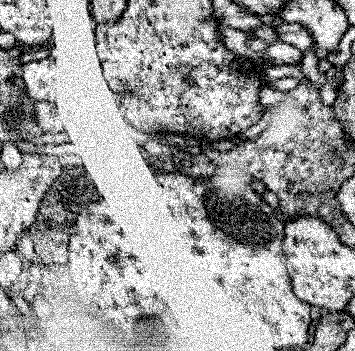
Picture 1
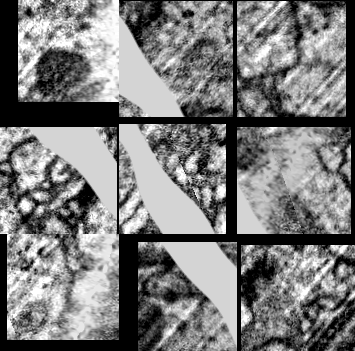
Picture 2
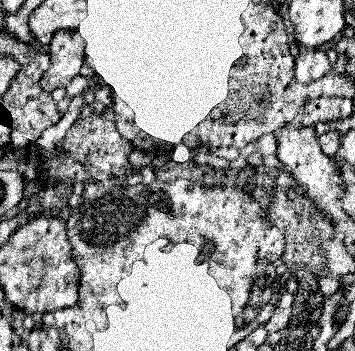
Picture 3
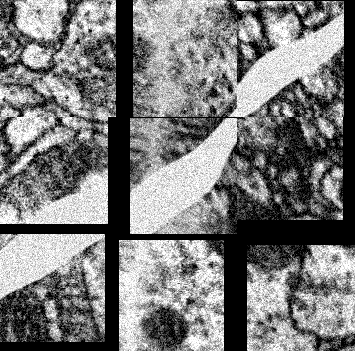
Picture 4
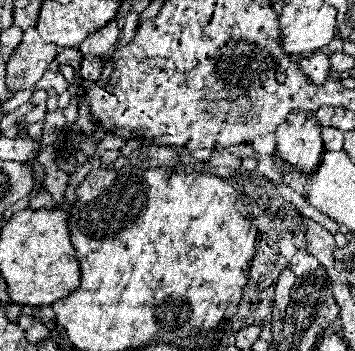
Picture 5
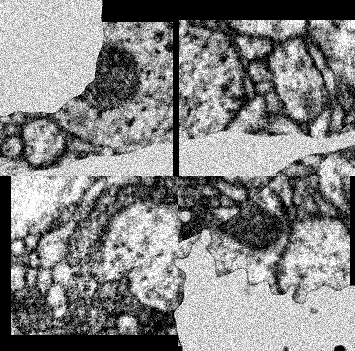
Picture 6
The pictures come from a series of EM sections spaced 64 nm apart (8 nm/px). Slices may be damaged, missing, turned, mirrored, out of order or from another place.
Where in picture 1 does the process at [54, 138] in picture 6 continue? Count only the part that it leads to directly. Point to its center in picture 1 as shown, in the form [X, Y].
[5, 211]

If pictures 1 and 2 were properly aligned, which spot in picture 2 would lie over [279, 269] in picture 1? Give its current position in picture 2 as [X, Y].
[306, 33]

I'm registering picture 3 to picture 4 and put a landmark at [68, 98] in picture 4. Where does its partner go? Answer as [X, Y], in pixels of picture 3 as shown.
[277, 112]

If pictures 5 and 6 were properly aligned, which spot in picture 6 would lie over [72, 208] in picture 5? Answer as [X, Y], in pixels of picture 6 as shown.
[285, 219]

